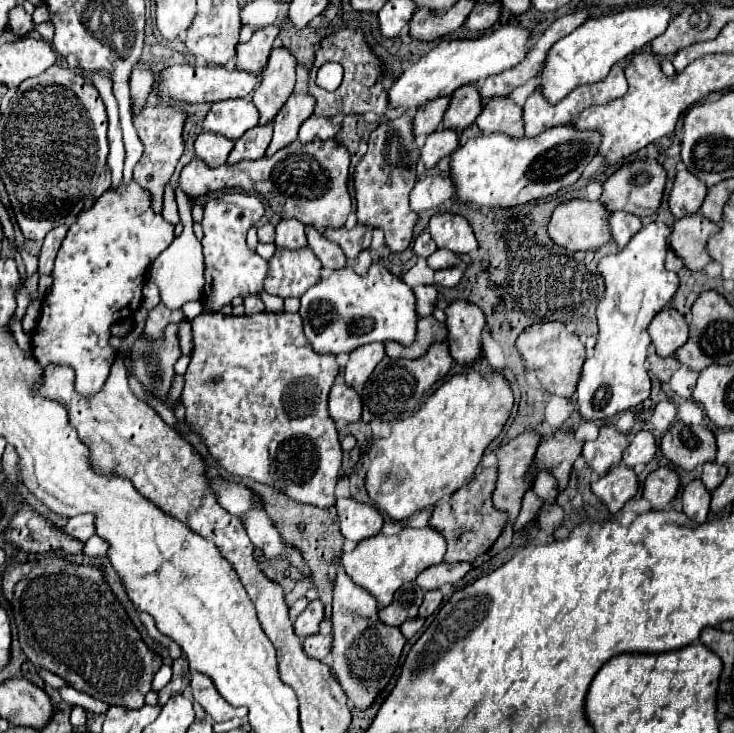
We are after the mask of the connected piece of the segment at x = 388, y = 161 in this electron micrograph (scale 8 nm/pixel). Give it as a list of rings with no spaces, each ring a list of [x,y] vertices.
[[[402,115],[392,121],[380,123],[370,139],[368,151],[360,159],[354,171],[354,189],[356,189],[356,215],[358,223],[370,227],[382,227],[386,235],[386,245],[394,253],[402,253],[412,241],[412,229],[418,215],[408,205],[408,195],[416,183],[416,165],[420,151],[414,145],[412,117]]]

